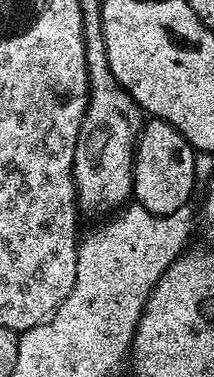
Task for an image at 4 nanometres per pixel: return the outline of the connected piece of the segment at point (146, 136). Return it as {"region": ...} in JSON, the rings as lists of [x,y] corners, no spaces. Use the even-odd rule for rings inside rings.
{"region":[[[149,117],[140,127],[140,134],[136,137],[136,152],[132,156],[132,198],[135,205],[146,208],[151,214],[173,214],[178,208],[189,205],[193,200],[192,189],[198,186],[196,180],[196,155],[197,151],[174,128],[174,124],[166,124],[166,120]]]}

